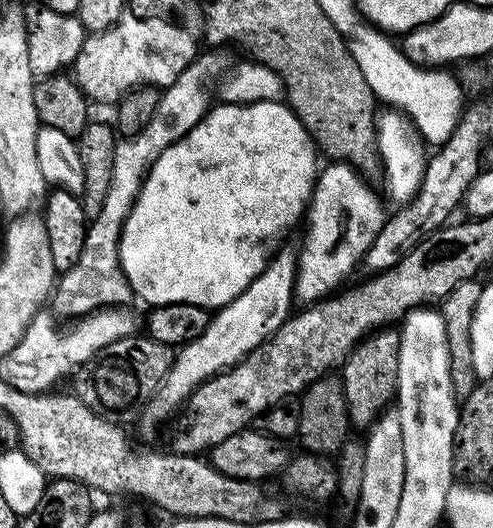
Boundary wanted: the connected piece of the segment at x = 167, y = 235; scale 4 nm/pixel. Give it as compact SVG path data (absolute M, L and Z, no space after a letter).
M281 100L252 102L245 105L215 104L206 116L200 119L200 123L196 123L196 127L188 131L188 135L181 137L175 145L168 147L168 151L164 151L164 155L160 155L160 159L150 168L146 182L142 184L142 189L134 201L132 211L126 217L122 228L122 238L118 244L118 258L122 264L122 273L126 276L126 282L129 283L131 290L137 296L139 293L150 307L183 301L193 305L202 305L211 311L239 297L252 283L252 279L256 279L265 271L271 260L272 250L279 244L277 241L297 221L303 220L310 194L314 192L316 174L320 169L317 156L319 157L319 154L316 152L314 142L310 139L310 132L302 126L300 119L290 110L289 105Z

